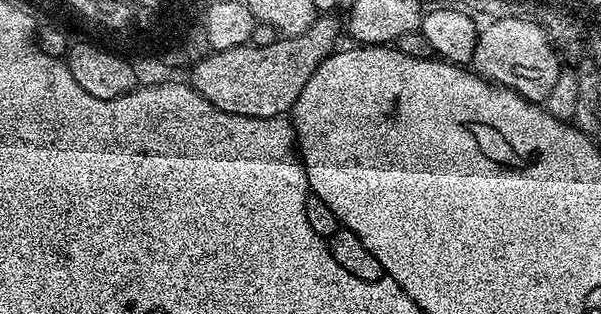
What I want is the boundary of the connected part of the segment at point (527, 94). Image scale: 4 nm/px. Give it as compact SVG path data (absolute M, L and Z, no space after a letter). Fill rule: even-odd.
M507 17L486 22L478 30L471 67L482 79L510 87L531 103L541 103L551 93L559 74L556 53L553 40L534 19Z

